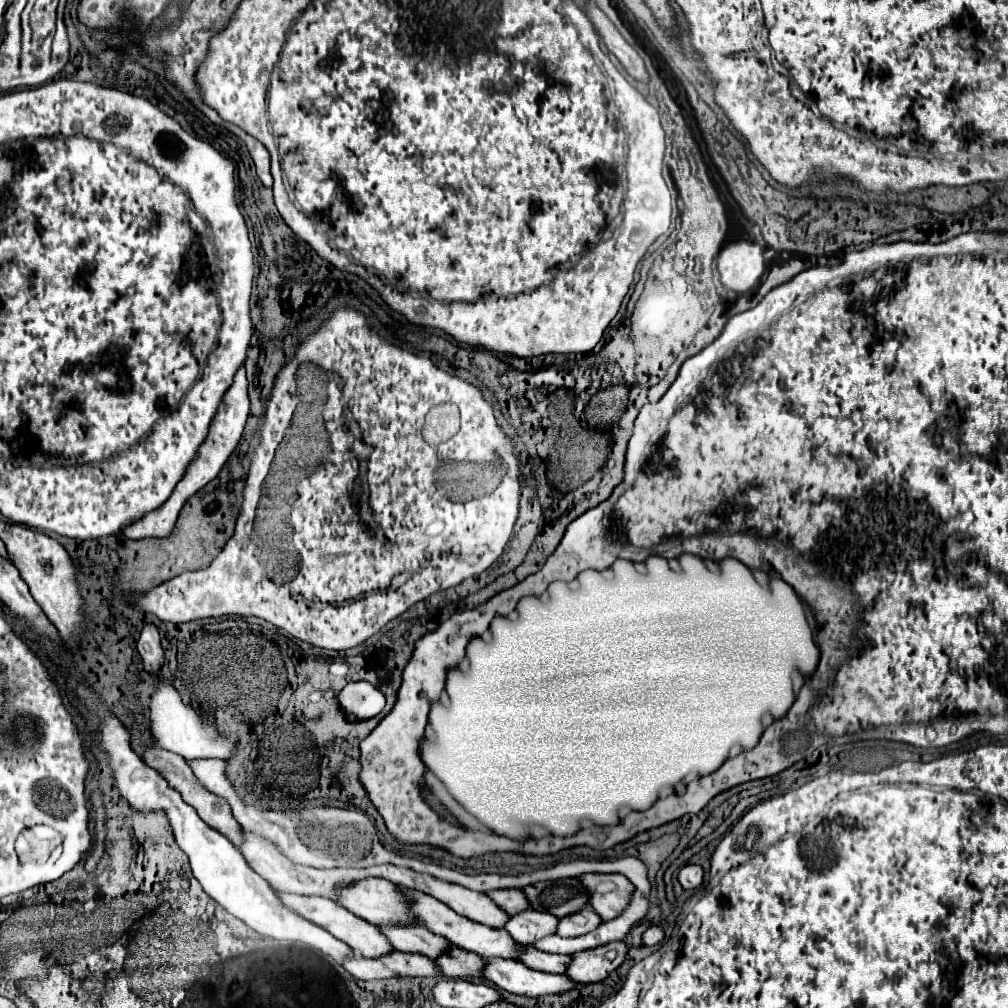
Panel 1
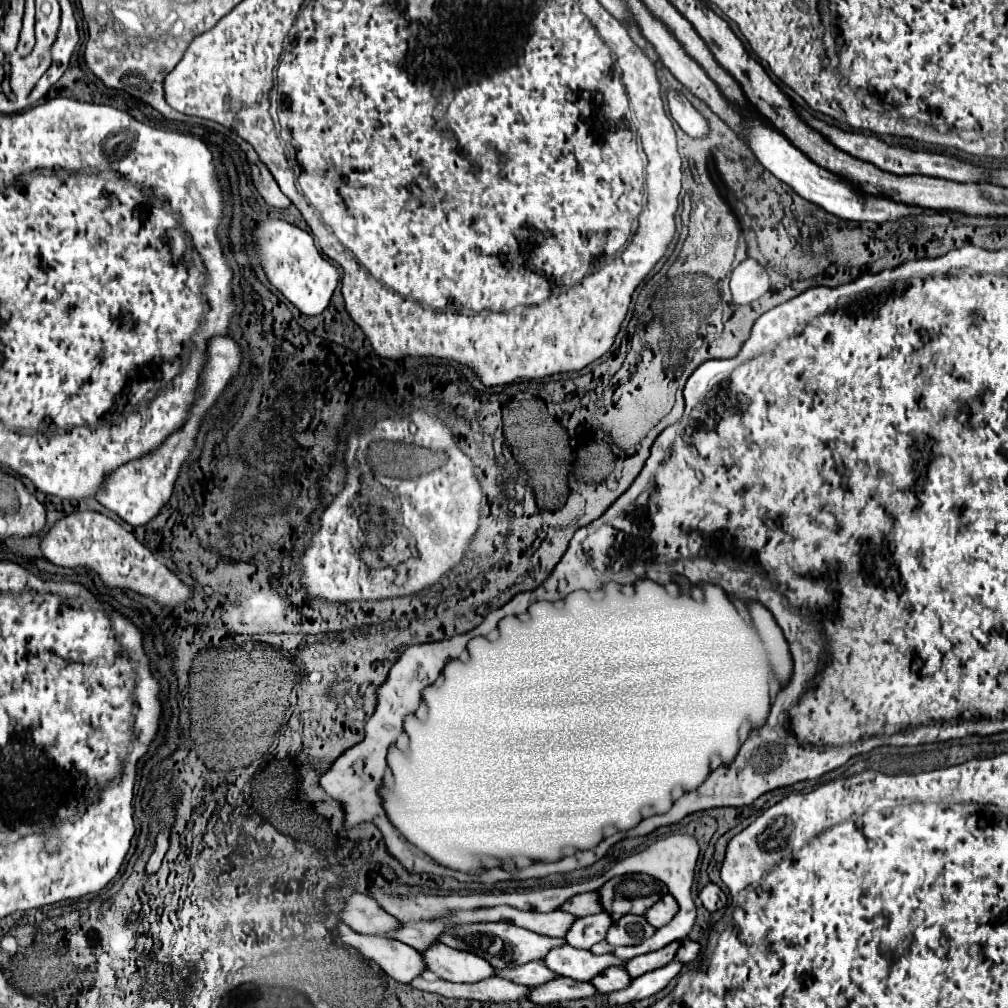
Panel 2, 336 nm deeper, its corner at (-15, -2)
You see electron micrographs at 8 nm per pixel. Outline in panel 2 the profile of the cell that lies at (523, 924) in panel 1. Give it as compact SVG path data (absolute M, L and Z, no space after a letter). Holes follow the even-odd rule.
M604 912L594 914L594 916L576 918L574 924L570 926L570 930L566 932L564 940L566 940L570 946L574 946L574 948L584 948L584 950L588 950L588 948L594 946L596 942L604 940L610 924L612 924L612 920L610 920L608 914L604 914Z

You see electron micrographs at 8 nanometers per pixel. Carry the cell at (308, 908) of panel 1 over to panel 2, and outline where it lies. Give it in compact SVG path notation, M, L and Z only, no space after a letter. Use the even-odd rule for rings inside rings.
M434 942L428 950L420 952L426 970L448 982L478 982L492 976L492 966L472 952L456 950Z

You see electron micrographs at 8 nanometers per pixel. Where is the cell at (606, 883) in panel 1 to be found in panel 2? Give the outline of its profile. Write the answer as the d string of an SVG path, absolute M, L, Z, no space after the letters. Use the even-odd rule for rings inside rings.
M666 894L666 896L662 896L662 898L644 914L644 918L646 918L648 924L652 924L654 928L662 928L664 924L668 924L668 922L674 918L676 910L678 910L676 900L674 900L670 894Z

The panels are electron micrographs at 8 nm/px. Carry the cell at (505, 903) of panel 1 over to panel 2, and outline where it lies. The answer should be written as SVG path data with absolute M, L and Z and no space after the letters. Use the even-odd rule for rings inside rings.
M584 892L584 894L576 894L570 900L566 900L560 910L570 912L572 916L588 916L588 914L598 914L600 912L600 904L596 902L596 892Z

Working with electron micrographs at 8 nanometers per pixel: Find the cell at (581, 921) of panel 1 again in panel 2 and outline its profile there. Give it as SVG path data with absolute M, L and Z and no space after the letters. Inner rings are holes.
M626 914L624 918L616 920L608 934L606 940L612 946L632 946L642 942L644 938L650 938L656 932L656 928L652 928L644 916L636 916L636 914Z

